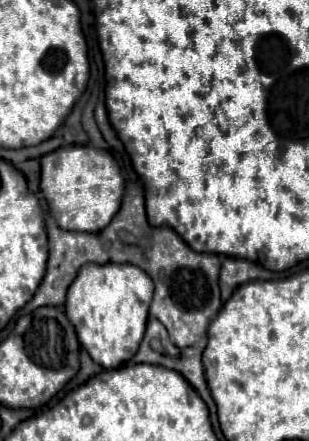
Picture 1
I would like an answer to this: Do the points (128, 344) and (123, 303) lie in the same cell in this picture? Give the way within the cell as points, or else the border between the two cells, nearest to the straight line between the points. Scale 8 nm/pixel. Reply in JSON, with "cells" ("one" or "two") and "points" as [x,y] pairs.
{"cells":"one","points":[[122,343]]}

